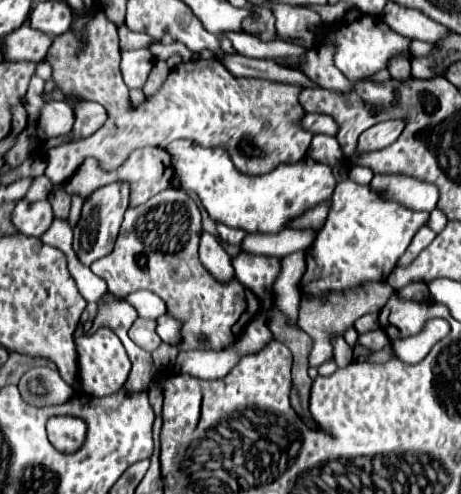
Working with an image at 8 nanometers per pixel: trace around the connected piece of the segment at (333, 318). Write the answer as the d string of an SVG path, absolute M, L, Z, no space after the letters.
M375 282L367 284L357 290L349 290L345 294L331 294L321 300L311 300L311 298L301 298L301 314L299 314L299 324L301 328L311 336L313 348L309 355L309 364L313 367L319 367L323 362L333 358L333 340L339 336L345 336L347 328L353 326L361 314L367 312L379 312L385 304L385 300L390 298L394 289L387 282Z

